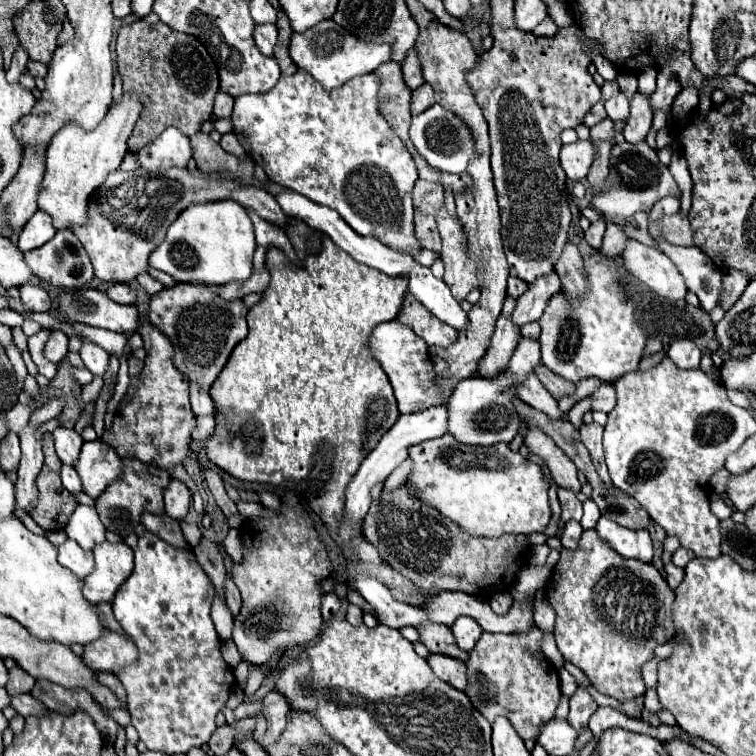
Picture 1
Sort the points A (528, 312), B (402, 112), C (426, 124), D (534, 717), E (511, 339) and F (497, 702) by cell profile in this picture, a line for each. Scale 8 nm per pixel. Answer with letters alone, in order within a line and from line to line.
A
B
C
D F
E

